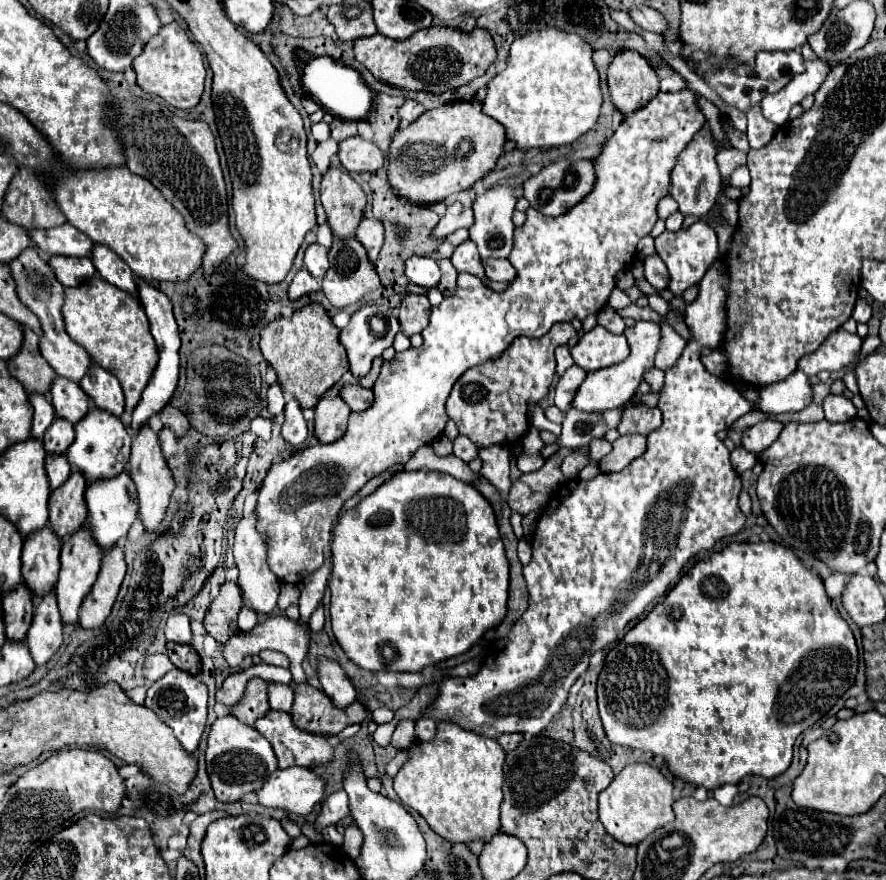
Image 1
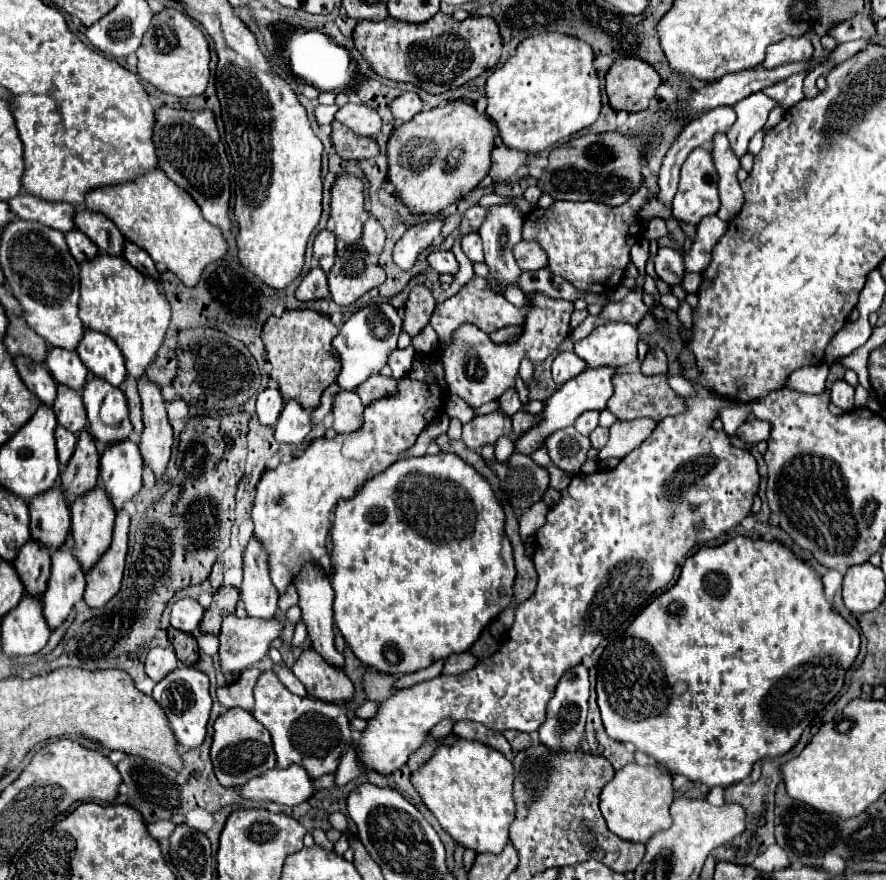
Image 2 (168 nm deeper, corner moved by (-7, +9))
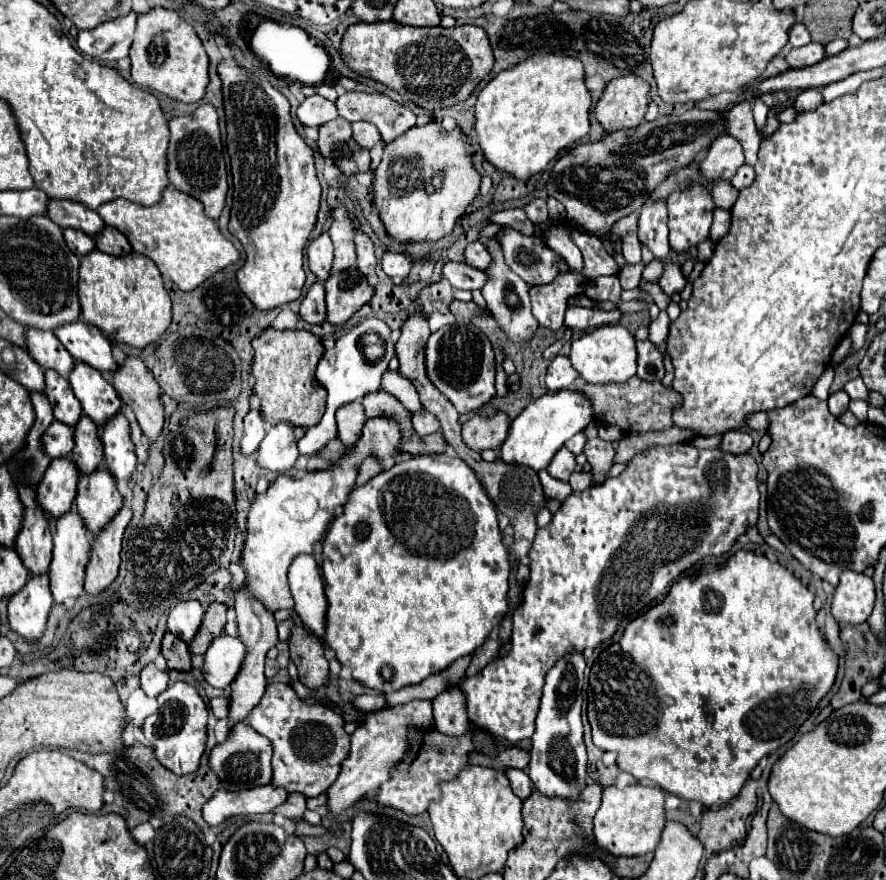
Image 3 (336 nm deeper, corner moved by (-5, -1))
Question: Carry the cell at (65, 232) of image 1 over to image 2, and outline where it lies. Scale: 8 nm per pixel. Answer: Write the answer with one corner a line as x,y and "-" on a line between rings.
15,195
9,201
9,207
19,219
37,221
37,223
57,229
61,233
69,233
71,229
75,229
77,209
73,205
49,203
49,201
33,197
33,195

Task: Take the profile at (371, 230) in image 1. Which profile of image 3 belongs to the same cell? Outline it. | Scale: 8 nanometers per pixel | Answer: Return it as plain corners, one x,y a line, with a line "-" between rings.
357,231
355,235
355,245
357,245
357,269
363,273
363,275
371,275
375,271
375,265
377,265
377,259
375,259
375,245
373,241

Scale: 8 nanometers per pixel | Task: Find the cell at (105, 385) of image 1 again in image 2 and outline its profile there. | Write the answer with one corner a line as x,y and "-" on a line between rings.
87,329
83,341
77,347
77,355
95,377
107,381
113,387
121,387
125,379
125,359
107,335

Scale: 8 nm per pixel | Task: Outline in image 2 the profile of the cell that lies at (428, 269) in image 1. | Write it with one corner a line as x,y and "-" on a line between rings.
431,251
427,255
427,263
437,273
449,273
449,275
457,273
457,259
451,251

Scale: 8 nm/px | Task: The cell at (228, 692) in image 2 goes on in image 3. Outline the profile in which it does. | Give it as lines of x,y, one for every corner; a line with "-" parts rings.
217,697
217,699
211,699
211,711
217,719
225,719
227,713
229,713
229,697

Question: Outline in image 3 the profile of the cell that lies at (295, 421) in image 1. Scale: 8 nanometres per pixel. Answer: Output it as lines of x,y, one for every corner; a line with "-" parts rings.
289,423
271,427
257,449
257,465
273,473
289,471
297,457
297,439
293,437
293,427

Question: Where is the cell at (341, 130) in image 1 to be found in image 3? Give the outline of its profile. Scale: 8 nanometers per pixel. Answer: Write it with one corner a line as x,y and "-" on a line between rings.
353,123
353,137
357,139
357,143
365,149
371,149
375,143
381,141
381,135
377,131
375,125
371,123

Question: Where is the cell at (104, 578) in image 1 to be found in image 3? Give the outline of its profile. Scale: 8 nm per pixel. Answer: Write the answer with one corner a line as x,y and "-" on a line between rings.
123,505
117,515
111,519
111,523
105,525
93,539
91,547
91,559
87,563
87,575
85,575
85,591
89,595
97,595
103,589
107,589
119,569
119,553
121,553
121,539
123,531
131,521
131,507

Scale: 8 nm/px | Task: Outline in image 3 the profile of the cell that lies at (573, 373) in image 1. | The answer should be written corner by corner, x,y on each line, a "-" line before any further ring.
557,355
551,363
549,363
549,369
547,369
547,387
549,391
557,393
557,391
563,391
563,389
571,389
575,379
577,379
577,371
571,367
569,359
563,357
563,355

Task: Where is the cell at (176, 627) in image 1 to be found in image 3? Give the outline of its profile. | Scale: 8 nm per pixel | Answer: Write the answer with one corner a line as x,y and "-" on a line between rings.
183,601
183,603
177,603
171,611
169,611
169,631
173,635
177,635
179,639
183,639
185,643
189,643
201,621
203,621
203,615
205,615
205,609
199,601

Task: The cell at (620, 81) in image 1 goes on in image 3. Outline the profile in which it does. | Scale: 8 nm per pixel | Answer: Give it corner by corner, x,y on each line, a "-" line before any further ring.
637,75
613,79
595,107
595,117
605,131
637,127
649,105
649,83

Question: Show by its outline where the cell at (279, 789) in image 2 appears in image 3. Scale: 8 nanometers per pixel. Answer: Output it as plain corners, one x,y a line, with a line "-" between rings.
265,785
245,791
215,791
213,799
203,805
203,819
209,825
221,825
225,819
235,815
257,815
269,813
273,807
281,805
287,799
287,791
281,787

